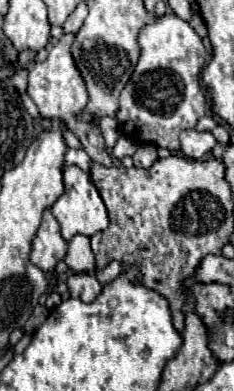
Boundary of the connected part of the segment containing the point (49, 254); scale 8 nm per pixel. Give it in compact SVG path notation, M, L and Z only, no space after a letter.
M50 209L44 211L42 225L32 239L32 251L30 251L30 261L38 265L42 271L52 271L58 261L62 261L66 255L66 241L60 235L58 221L50 213Z

